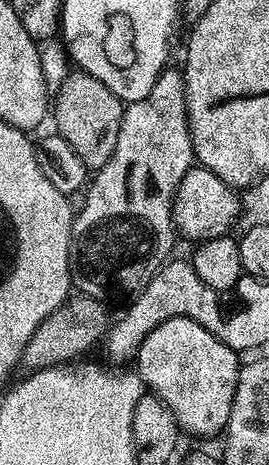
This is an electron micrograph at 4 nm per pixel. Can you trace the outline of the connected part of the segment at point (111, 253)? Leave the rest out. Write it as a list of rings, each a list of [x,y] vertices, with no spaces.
[[[173,66],[162,69],[162,73],[156,78],[156,86],[144,94],[144,98],[129,101],[122,109],[122,121],[120,122],[120,138],[116,138],[116,150],[112,150],[112,158],[104,162],[102,168],[93,173],[92,179],[86,188],[87,202],[84,210],[74,217],[74,225],[70,231],[70,283],[83,296],[97,296],[107,298],[114,296],[117,292],[123,292],[126,298],[133,297],[142,291],[144,286],[160,271],[162,265],[171,259],[170,251],[174,248],[176,241],[176,229],[174,226],[174,192],[180,186],[184,174],[188,169],[195,167],[194,147],[190,141],[190,127],[186,121],[186,77],[181,71],[178,72]]]

